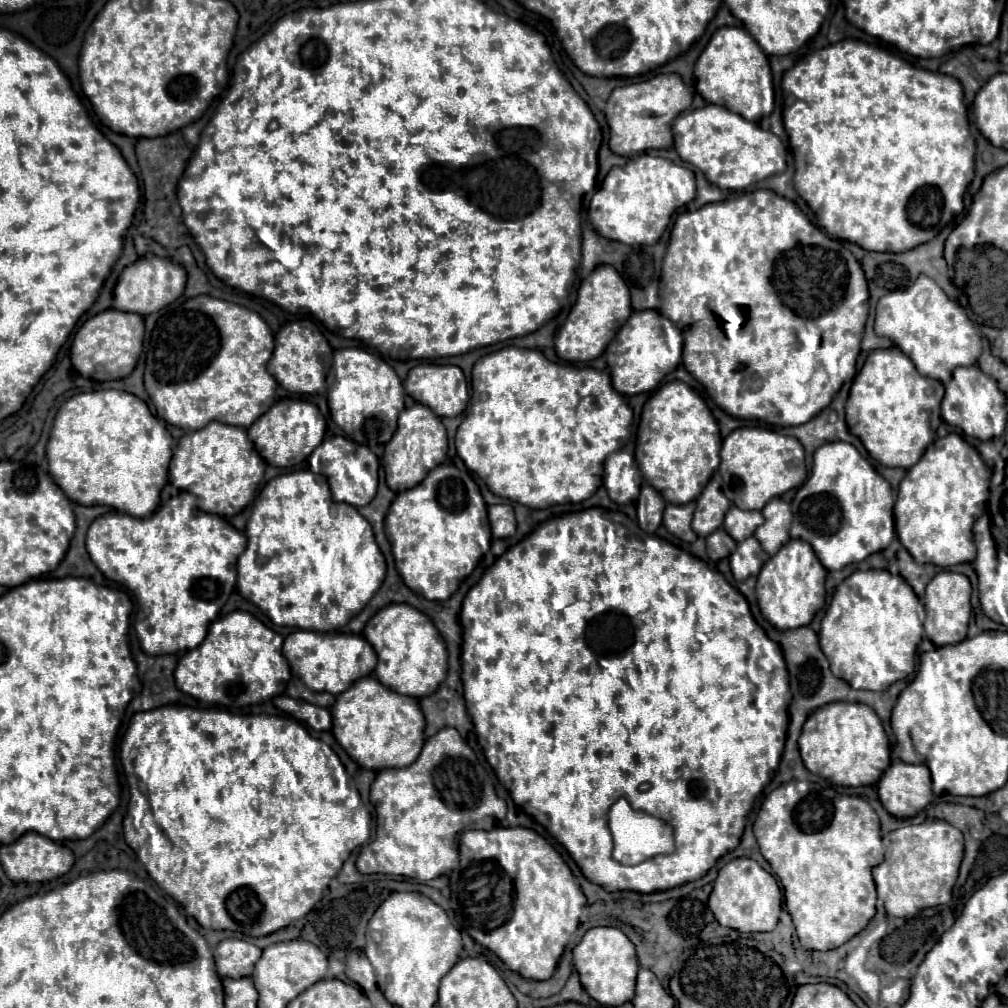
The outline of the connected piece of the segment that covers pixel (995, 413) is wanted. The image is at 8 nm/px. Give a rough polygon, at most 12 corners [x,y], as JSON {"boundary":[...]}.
{"boundary":[[976,364],[954,370],[942,418],[988,440],[1006,428],[1006,394]]}

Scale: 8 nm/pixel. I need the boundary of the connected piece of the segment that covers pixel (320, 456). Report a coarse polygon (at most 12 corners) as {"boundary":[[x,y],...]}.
{"boundary":[[332,436],[311,453],[336,502],[376,496],[378,458],[364,444]]}

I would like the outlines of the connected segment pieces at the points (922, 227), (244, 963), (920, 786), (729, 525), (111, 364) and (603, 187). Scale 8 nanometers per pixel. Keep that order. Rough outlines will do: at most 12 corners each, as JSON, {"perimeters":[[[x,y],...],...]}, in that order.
{"perimeters":[[[848,39],[784,74],[794,186],[874,252],[974,178],[962,84]],[[226,938],[214,950],[218,974],[250,976],[262,950]],[[894,762],[878,782],[888,814],[912,818],[932,802],[930,770]],[[732,506],[724,518],[724,530],[744,540],[764,524],[758,510]],[[108,308],[72,340],[78,374],[120,380],[142,352],[144,318]],[[648,153],[590,202],[598,234],[656,244],[696,196],[692,170]]]}

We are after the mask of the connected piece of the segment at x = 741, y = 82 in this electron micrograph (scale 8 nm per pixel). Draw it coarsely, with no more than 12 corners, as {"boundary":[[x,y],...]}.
{"boundary":[[742,26],[712,34],[696,90],[750,122],[774,108],[768,56]]}

